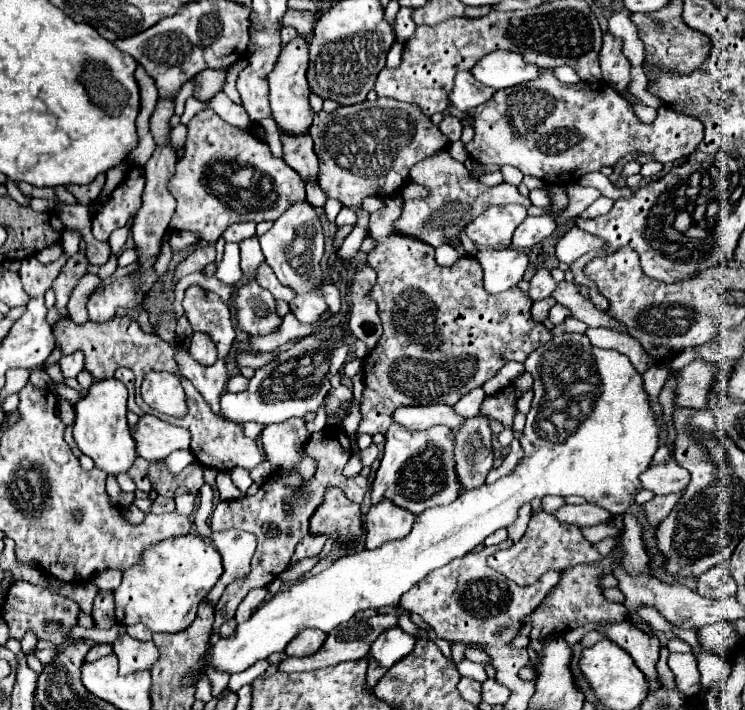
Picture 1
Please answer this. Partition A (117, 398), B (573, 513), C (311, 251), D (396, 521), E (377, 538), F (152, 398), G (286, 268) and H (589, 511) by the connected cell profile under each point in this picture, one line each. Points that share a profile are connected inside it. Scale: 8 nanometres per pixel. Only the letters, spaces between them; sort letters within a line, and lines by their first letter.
A
B H
C G
D E
F

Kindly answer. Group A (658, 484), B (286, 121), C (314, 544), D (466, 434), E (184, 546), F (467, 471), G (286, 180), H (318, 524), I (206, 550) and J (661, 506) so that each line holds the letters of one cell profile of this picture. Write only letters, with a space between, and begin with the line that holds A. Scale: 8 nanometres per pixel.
A
B
C
D F
E I
G
H
J

